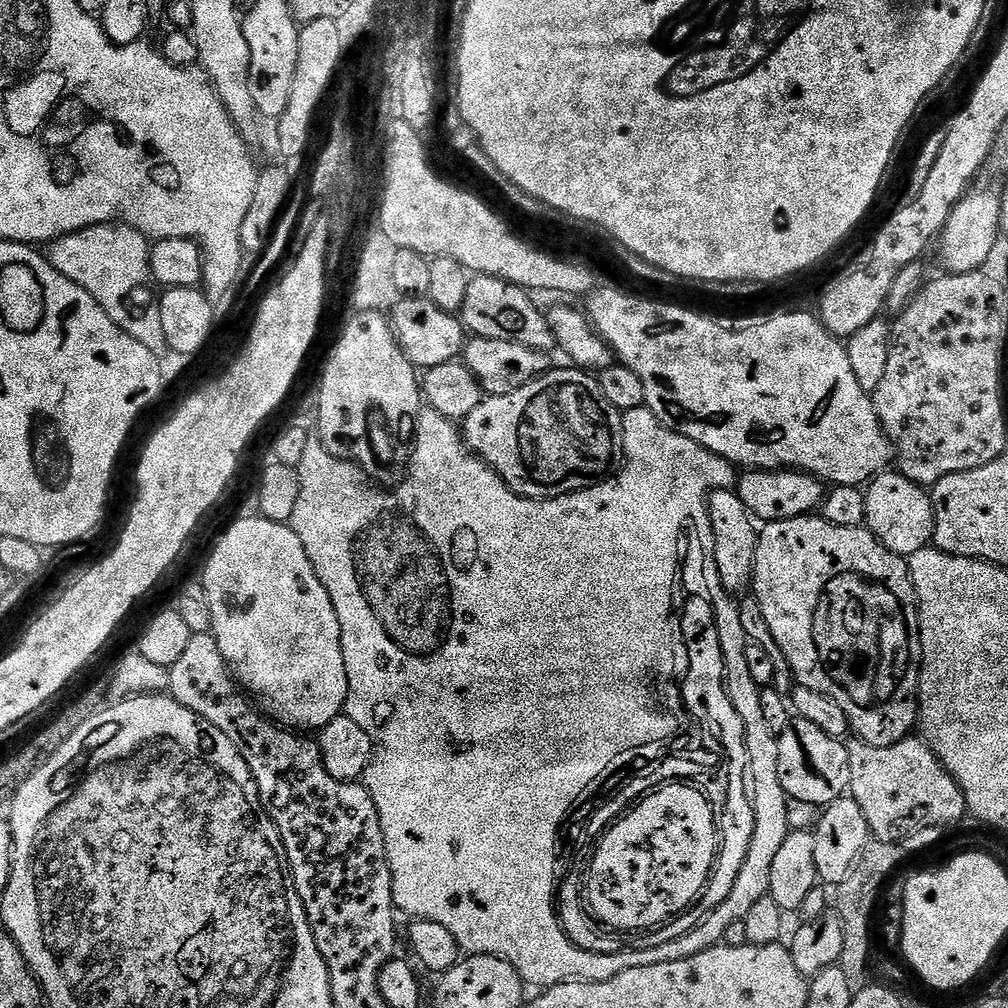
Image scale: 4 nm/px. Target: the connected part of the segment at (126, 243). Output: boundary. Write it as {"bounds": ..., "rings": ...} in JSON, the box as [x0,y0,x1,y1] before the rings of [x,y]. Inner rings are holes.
{"bounds":[46,222,168,354],"rings":[[[119,222],[99,224],[71,232],[68,236],[63,236],[61,240],[52,241],[46,252],[50,263],[63,276],[70,278],[70,282],[78,282],[78,286],[82,286],[82,290],[86,290],[86,294],[90,294],[90,298],[94,298],[94,302],[98,302],[98,306],[102,306],[102,310],[106,310],[106,314],[110,314],[112,321],[122,331],[130,334],[130,338],[142,342],[142,346],[146,346],[146,350],[160,354],[168,348],[168,343],[166,334],[162,331],[162,314],[160,313],[158,292],[152,278],[150,254],[151,247],[148,237],[143,236],[130,225]]]}

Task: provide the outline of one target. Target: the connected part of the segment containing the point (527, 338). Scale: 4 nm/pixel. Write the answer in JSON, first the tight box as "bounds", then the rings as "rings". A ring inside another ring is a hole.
{"bounds":[462,275,556,353],"rings":[[[473,275],[468,281],[462,323],[472,336],[498,338],[498,342],[518,342],[518,346],[530,346],[539,352],[551,353],[556,348],[556,339],[550,330],[550,322],[531,298],[529,289],[497,276]]]}

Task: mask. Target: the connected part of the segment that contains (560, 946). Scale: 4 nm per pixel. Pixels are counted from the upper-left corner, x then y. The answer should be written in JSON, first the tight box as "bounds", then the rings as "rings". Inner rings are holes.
{"bounds":[290,406,790,990],"rings":[[[646,406],[623,413],[623,418],[626,453],[623,468],[601,484],[553,500],[527,500],[519,496],[465,444],[461,429],[453,421],[431,410],[421,411],[416,421],[410,475],[401,479],[391,490],[374,486],[357,464],[334,458],[322,447],[319,439],[312,438],[306,446],[306,454],[302,454],[298,469],[300,493],[290,521],[294,534],[298,534],[298,542],[302,542],[306,550],[306,558],[310,558],[310,566],[314,566],[314,574],[318,574],[322,586],[326,586],[326,594],[330,594],[330,602],[334,602],[334,610],[338,614],[342,658],[346,662],[348,679],[344,712],[351,720],[358,722],[366,734],[370,734],[374,745],[372,760],[364,771],[362,783],[374,798],[374,806],[378,806],[386,858],[392,875],[392,897],[397,909],[403,915],[405,912],[408,918],[446,926],[446,930],[450,930],[450,934],[462,942],[467,955],[493,956],[510,962],[510,966],[518,970],[525,985],[532,987],[533,984],[536,990],[553,988],[556,984],[570,984],[573,980],[609,980],[638,966],[678,962],[682,958],[705,952],[707,948],[715,948],[723,941],[725,930],[734,922],[744,920],[746,914],[750,914],[754,902],[768,895],[774,857],[778,855],[778,849],[782,847],[782,842],[786,842],[790,831],[790,801],[778,779],[780,741],[766,722],[760,697],[761,685],[754,682],[746,663],[749,641],[739,617],[737,601],[722,586],[722,578],[718,578],[718,562],[714,562],[714,530],[710,526],[706,501],[713,490],[732,490],[737,487],[737,469],[718,454],[698,446],[698,442],[658,422],[658,418],[654,418]],[[695,576],[700,576],[704,583],[709,601],[694,592]],[[723,689],[728,691],[734,706],[732,716],[738,718],[732,720],[732,716],[724,716],[724,724],[720,724],[720,691]],[[708,716],[716,720],[716,730],[714,726],[704,724]],[[720,728],[728,728],[728,732],[723,732],[723,740],[727,741],[728,756],[732,756],[732,801],[728,804],[728,820],[724,820],[722,826],[724,844],[716,854],[712,891],[705,901],[704,918],[695,927],[685,923],[687,935],[679,936],[674,942],[666,942],[654,950],[598,954],[574,946],[560,924],[554,901],[558,896],[558,845],[562,840],[564,820],[576,805],[580,788],[588,788],[588,784],[592,784],[592,780],[596,780],[596,776],[600,776],[600,772],[604,772],[604,768],[608,768],[608,764],[612,764],[620,752],[628,752],[628,748],[642,744],[640,752],[632,752],[632,760],[624,760],[624,768],[608,768],[608,779],[620,774],[650,774],[646,780],[654,784],[654,794],[668,792],[668,788],[688,788],[688,792],[696,792],[700,800],[706,800],[702,784],[704,778],[720,778],[720,734],[716,734]]]}

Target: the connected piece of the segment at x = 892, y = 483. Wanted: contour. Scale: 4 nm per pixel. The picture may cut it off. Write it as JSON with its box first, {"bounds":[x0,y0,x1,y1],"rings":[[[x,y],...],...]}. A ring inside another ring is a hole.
{"bounds":[864,470,936,558],"rings":[[[885,470],[867,485],[864,497],[864,523],[868,531],[873,532],[882,542],[882,546],[907,558],[933,543],[936,535],[936,511],[925,485],[910,482],[910,478],[906,478],[898,470]]]}

